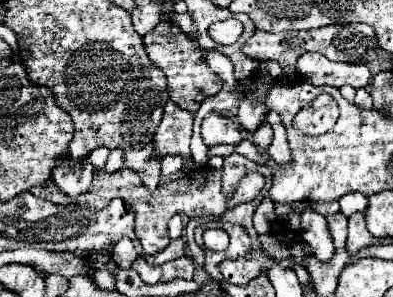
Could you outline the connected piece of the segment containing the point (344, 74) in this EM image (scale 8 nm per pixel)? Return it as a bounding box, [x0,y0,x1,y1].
[298,53,370,87]

